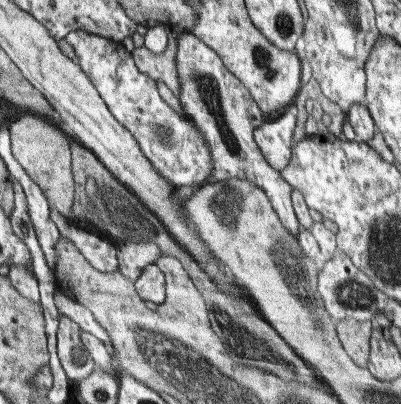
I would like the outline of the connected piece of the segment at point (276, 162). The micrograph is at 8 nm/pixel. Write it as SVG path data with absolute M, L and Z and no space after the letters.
M290 105L277 119L264 121L255 130L255 140L272 166L282 170L290 164L293 130L297 126L297 107Z

